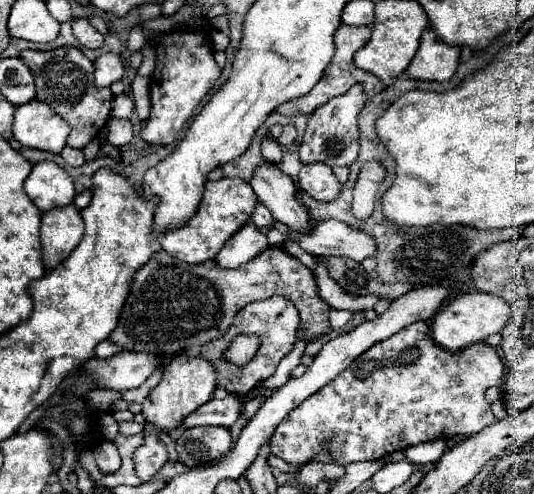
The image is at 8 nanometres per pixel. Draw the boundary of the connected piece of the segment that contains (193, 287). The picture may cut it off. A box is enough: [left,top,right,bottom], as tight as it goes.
[110,248,330,360]

